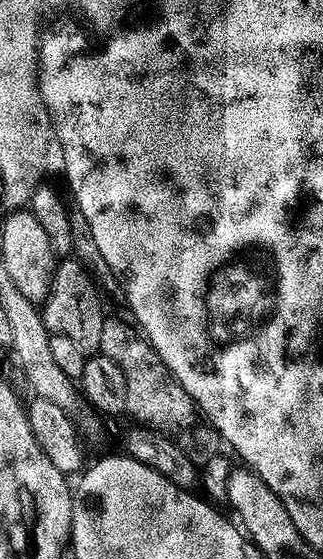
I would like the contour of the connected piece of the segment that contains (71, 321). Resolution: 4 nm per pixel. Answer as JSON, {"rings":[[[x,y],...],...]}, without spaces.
{"rings":[[[65,258],[53,270],[53,281],[47,298],[40,309],[41,321],[54,336],[67,338],[87,358],[92,357],[99,349],[99,333],[103,328],[101,300],[97,297],[98,285],[92,276],[85,271],[81,261],[76,258]]]}

